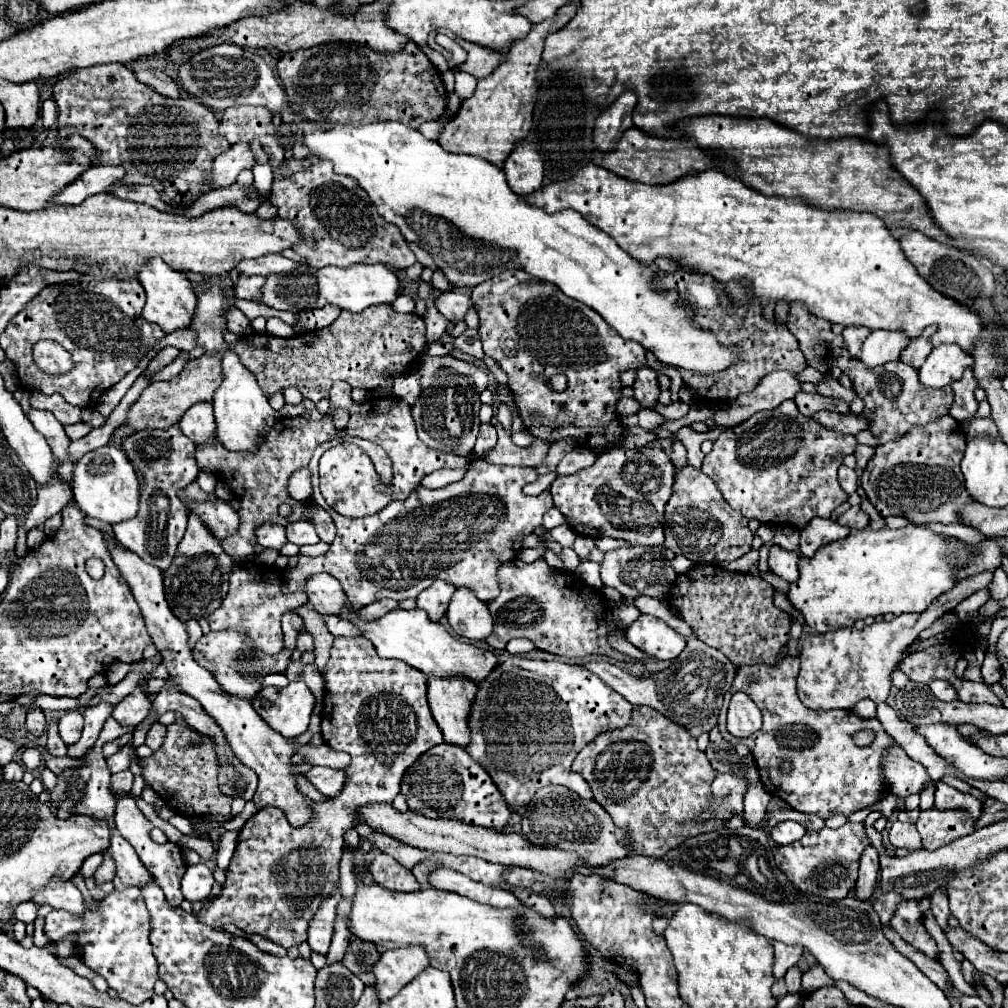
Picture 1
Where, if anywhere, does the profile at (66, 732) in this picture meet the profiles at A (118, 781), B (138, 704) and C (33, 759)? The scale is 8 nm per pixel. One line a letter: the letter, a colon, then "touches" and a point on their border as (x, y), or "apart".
A: apart
B: apart
C: apart

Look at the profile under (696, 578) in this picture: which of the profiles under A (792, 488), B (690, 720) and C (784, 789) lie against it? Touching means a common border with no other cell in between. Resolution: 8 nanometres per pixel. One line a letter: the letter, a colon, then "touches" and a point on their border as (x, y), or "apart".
A: apart
B: touches (718, 650)
C: touches (758, 663)

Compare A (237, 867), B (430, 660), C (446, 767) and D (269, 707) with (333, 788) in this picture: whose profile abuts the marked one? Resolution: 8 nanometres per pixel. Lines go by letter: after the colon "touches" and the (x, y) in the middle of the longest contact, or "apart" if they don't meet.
A: touches (343, 784)
B: apart
C: apart
D: apart

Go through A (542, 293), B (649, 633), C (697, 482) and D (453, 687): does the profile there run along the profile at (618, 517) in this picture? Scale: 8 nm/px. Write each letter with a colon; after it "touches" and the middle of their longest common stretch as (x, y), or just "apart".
A: touches (607, 448)
B: apart
C: touches (665, 506)
D: apart

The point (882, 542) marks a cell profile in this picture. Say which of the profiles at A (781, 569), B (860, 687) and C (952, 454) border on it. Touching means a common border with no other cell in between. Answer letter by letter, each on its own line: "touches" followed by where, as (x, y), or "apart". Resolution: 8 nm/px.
A: touches (798, 570)
B: touches (928, 605)
C: touches (917, 524)

